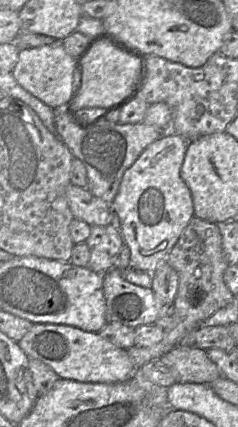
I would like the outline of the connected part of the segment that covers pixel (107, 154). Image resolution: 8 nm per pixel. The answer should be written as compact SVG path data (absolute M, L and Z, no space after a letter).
M54 109L56 135L70 149L73 156L85 165L88 174L87 189L96 197L112 204L122 181L125 171L134 164L140 154L152 142L166 133L144 122L136 124L110 123L102 120L92 127L82 127L66 110Z

